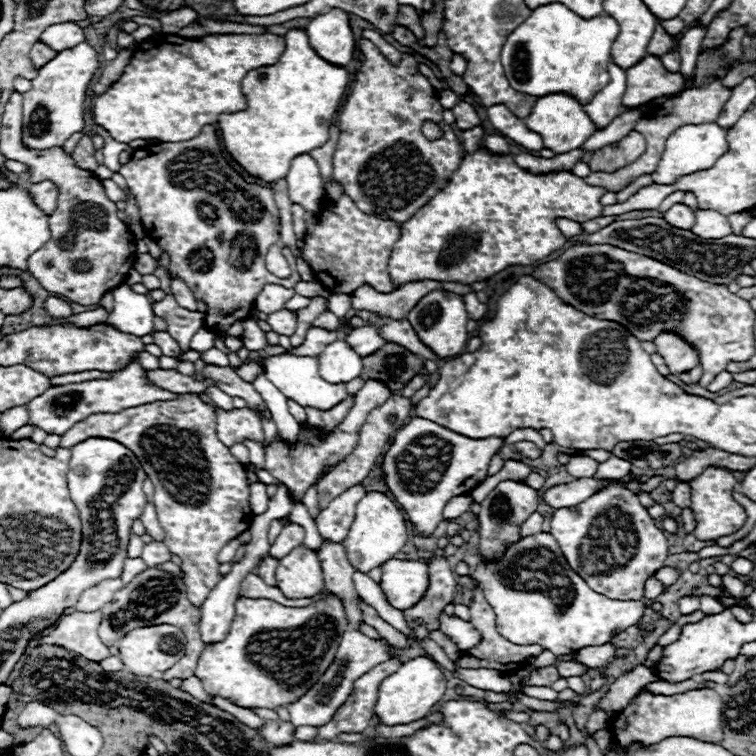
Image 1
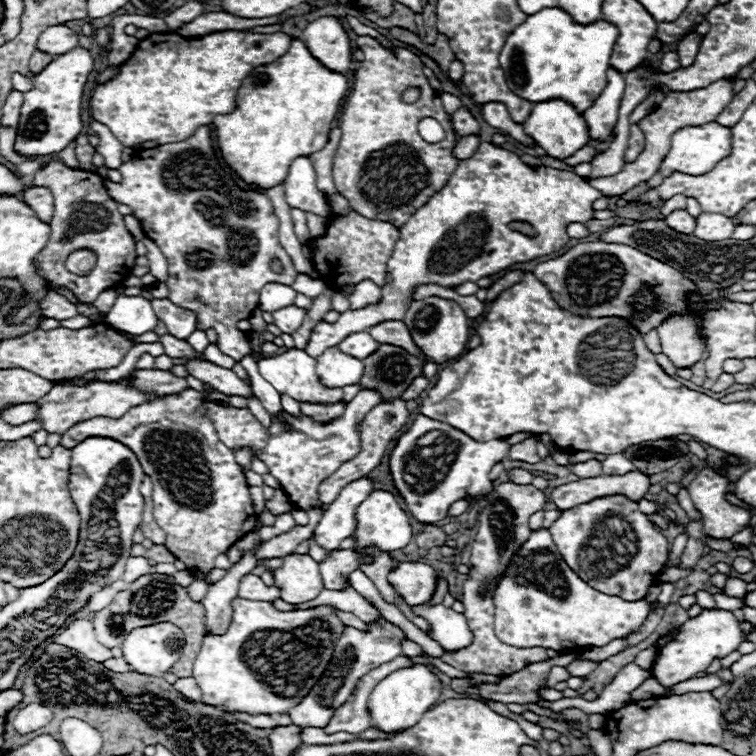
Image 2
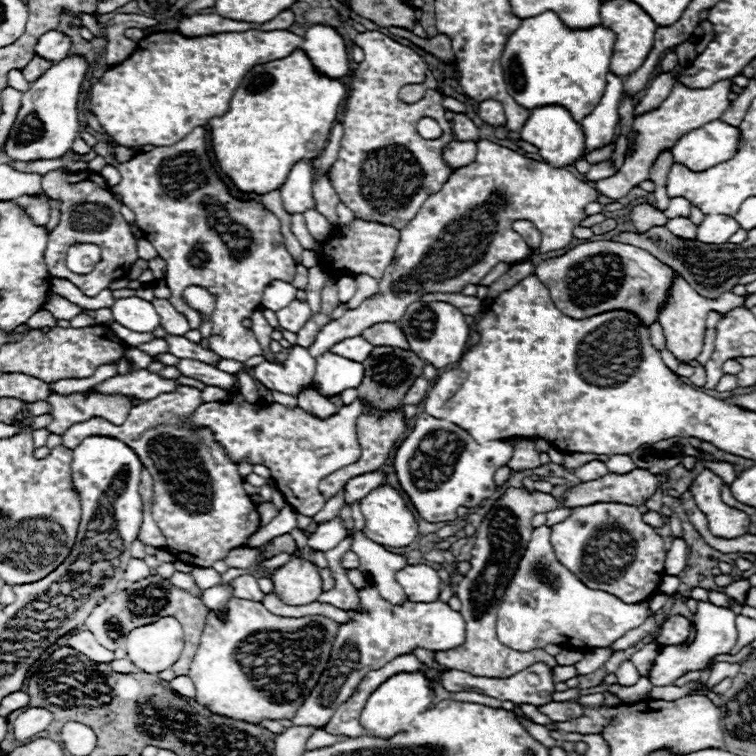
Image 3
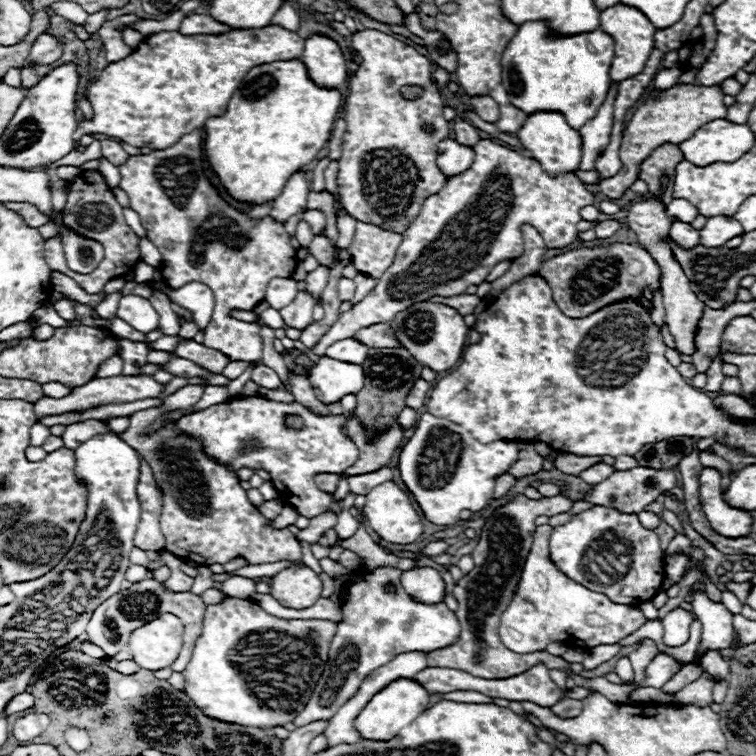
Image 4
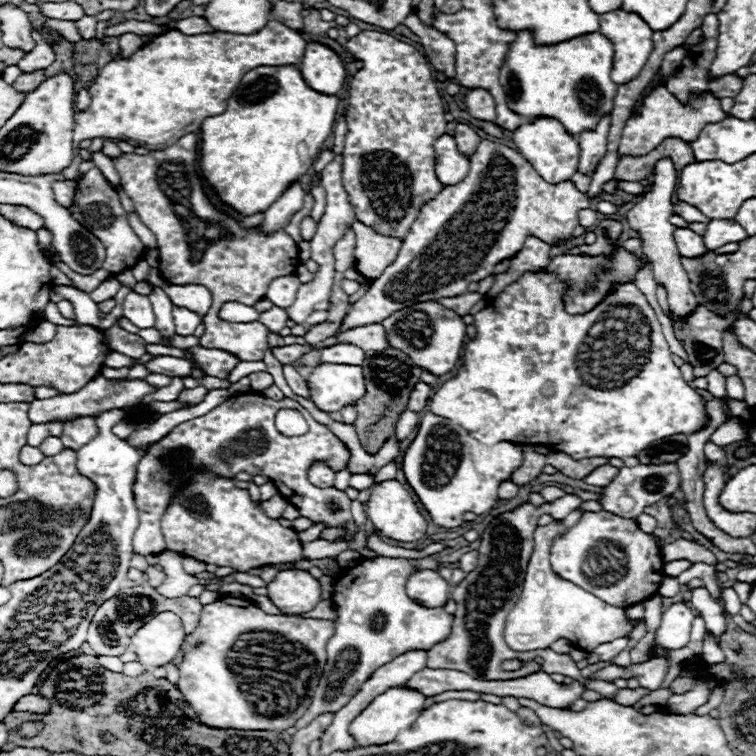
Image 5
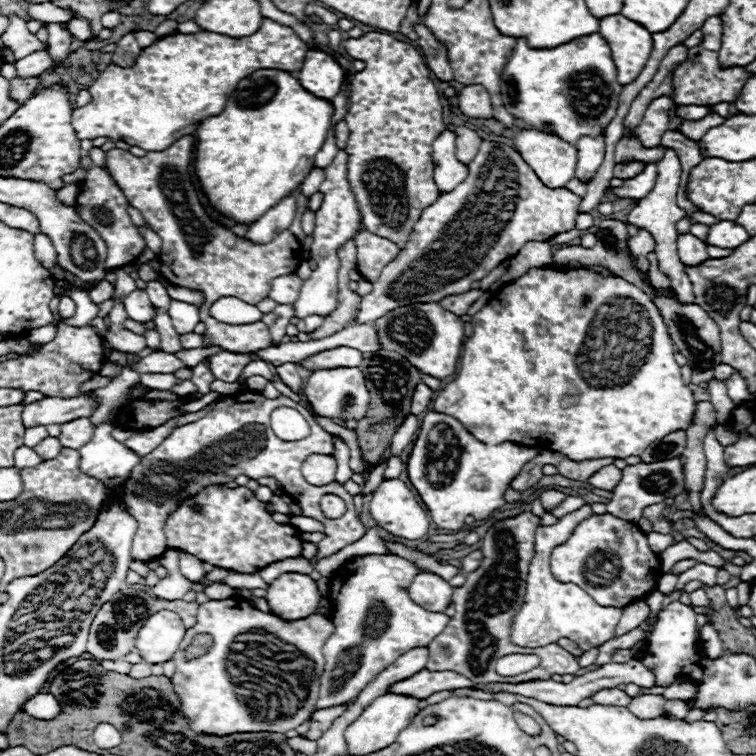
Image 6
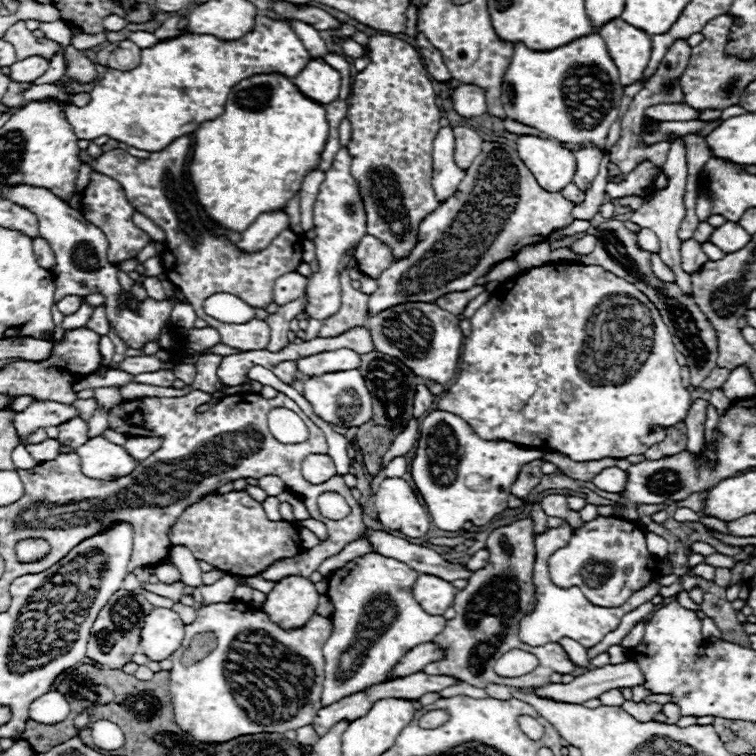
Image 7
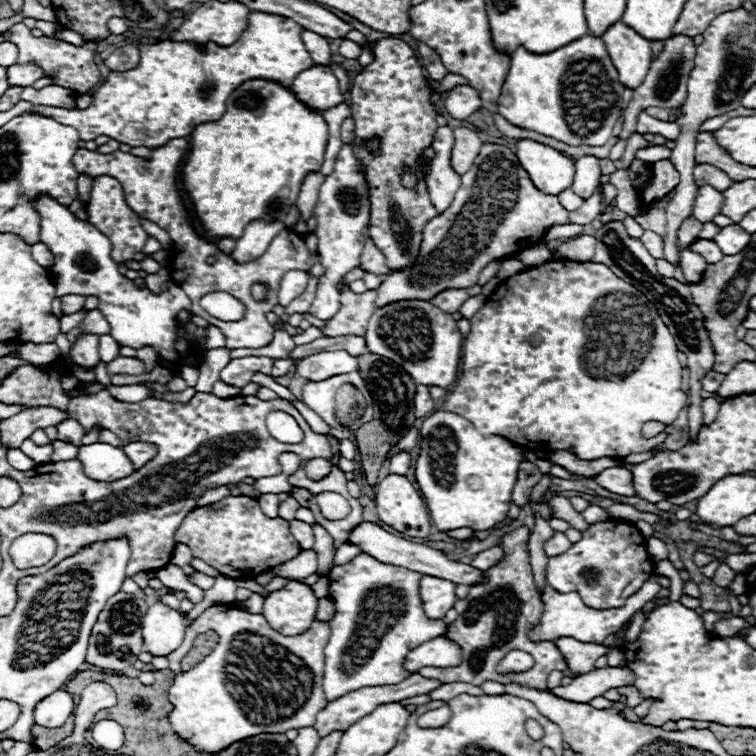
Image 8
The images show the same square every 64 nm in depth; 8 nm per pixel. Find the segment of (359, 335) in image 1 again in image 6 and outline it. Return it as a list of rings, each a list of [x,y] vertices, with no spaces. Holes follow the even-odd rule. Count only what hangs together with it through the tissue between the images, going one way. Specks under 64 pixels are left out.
[[[338,346],[332,350],[324,350],[314,354],[312,358],[304,360],[306,368],[320,370],[320,368],[330,368],[330,366],[360,366],[362,362],[362,352],[350,346]]]

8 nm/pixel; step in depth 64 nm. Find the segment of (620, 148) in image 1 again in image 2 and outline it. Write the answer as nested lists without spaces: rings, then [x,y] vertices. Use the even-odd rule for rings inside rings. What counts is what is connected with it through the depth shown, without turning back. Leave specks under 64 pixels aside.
[[[632,125],[630,128],[630,136],[628,140],[628,147],[625,150],[624,161],[626,163],[634,161],[642,152],[645,144],[644,134],[638,126]]]

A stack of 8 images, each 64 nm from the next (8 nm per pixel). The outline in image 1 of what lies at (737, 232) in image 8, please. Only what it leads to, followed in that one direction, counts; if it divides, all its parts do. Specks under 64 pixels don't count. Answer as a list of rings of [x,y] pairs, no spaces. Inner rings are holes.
[[[698,210],[692,230],[700,238],[724,238],[732,234],[728,218],[716,210]]]

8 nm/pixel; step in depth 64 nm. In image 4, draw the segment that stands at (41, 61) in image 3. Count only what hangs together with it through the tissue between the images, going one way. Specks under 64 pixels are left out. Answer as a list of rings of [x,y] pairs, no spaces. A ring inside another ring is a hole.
[[[34,64],[34,66],[28,66],[28,68],[22,68],[22,84],[24,88],[30,88],[34,86],[36,82],[40,82],[46,74],[50,72],[50,66],[48,64]]]

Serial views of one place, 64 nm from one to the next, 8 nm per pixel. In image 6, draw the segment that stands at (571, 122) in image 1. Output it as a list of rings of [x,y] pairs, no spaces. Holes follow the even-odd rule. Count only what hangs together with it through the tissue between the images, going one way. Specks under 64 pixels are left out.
[[[518,128],[514,130],[514,146],[546,186],[566,186],[574,178],[578,150],[560,136],[536,128]]]

